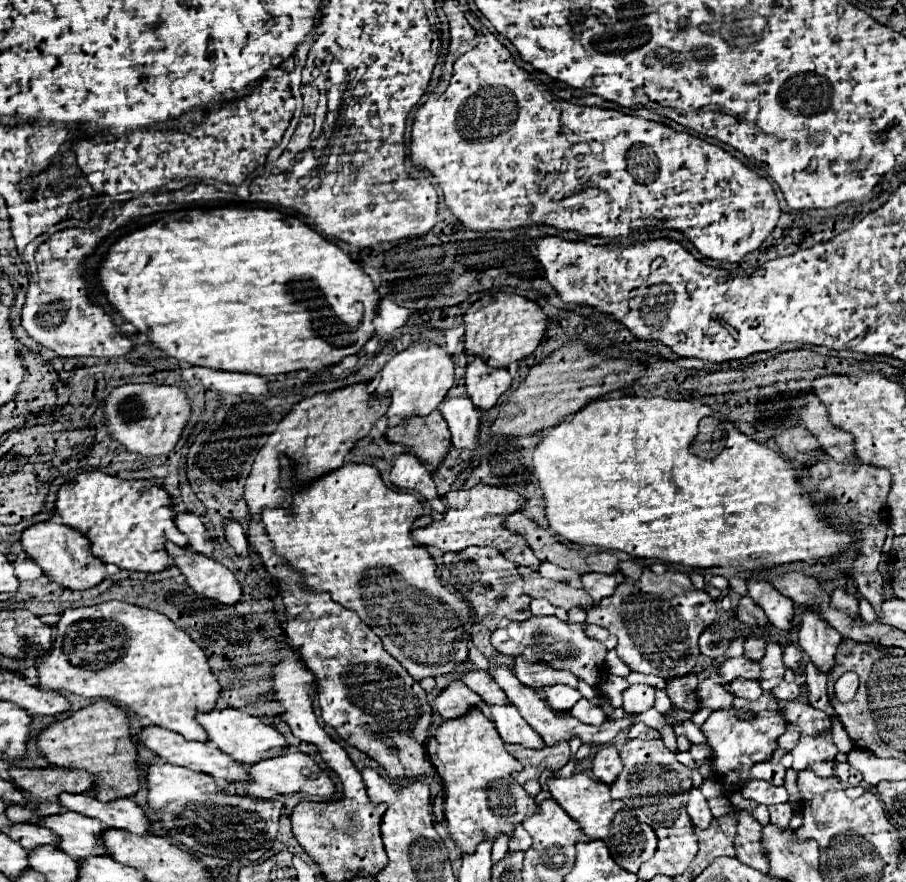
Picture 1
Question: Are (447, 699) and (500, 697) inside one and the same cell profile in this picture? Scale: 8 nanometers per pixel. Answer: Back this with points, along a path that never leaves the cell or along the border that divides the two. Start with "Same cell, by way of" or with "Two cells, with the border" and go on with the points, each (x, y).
Two cells, with the border (460, 680), (490, 707)

